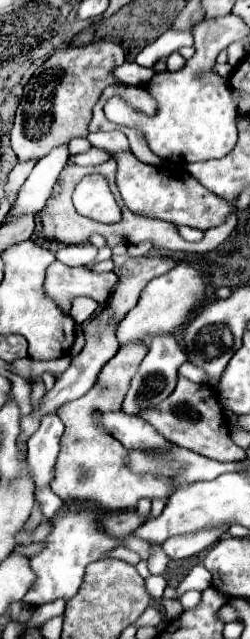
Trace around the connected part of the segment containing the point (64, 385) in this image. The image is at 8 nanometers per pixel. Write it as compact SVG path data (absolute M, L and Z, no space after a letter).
M103 311L97 313L89 323L83 325L83 333L85 333L85 347L83 347L83 351L71 361L69 369L67 369L61 377L57 377L55 387L43 397L43 401L33 409L33 413L21 419L21 431L23 431L23 433L21 433L19 445L27 443L27 439L33 435L33 431L39 427L39 417L43 417L43 415L47 415L47 413L57 413L59 405L69 403L69 401L75 401L79 395L85 395L85 393L95 385L101 367L103 367L103 365L117 353L117 349L119 349L119 341L117 341L117 337L115 337L115 329L117 329L117 325L107 325L107 317L103 317Z

